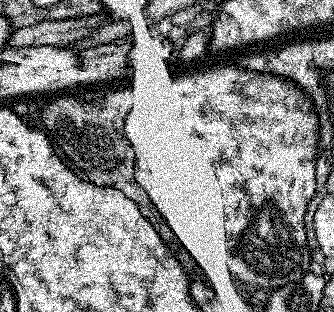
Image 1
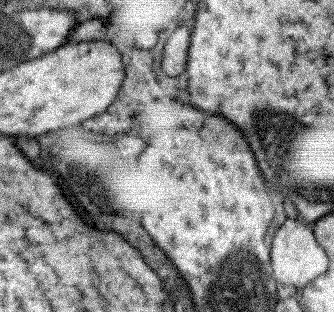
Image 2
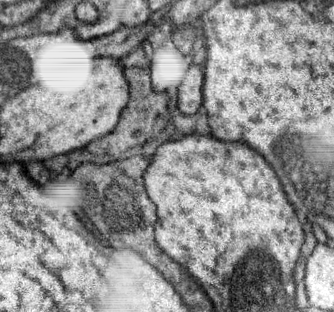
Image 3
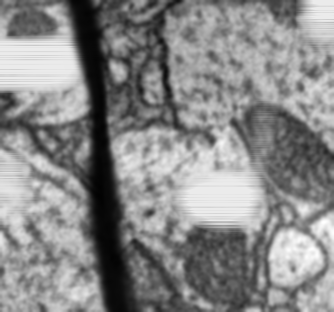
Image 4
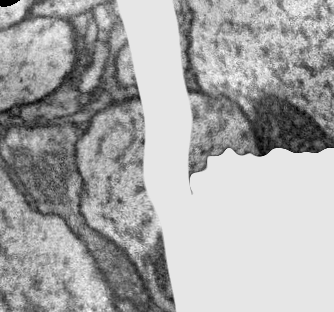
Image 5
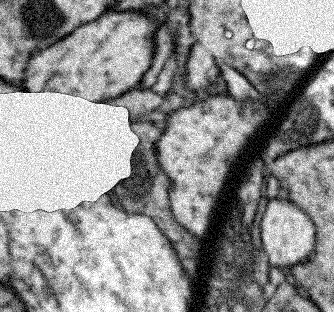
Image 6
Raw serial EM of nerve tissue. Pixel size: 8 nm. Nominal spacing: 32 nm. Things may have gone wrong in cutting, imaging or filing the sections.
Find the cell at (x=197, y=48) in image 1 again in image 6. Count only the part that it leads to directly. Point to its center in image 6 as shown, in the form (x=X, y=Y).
(x=203, y=68)

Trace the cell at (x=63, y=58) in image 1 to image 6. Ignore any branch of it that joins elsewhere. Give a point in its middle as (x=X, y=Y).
(x=101, y=61)

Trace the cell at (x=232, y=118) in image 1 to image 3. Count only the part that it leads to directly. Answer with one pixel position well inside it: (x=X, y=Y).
(x=224, y=215)

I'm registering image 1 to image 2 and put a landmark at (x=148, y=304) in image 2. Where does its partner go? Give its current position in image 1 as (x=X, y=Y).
(x=150, y=256)

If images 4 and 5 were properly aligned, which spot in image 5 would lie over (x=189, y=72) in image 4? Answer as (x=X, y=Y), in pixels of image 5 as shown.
(x=212, y=42)

